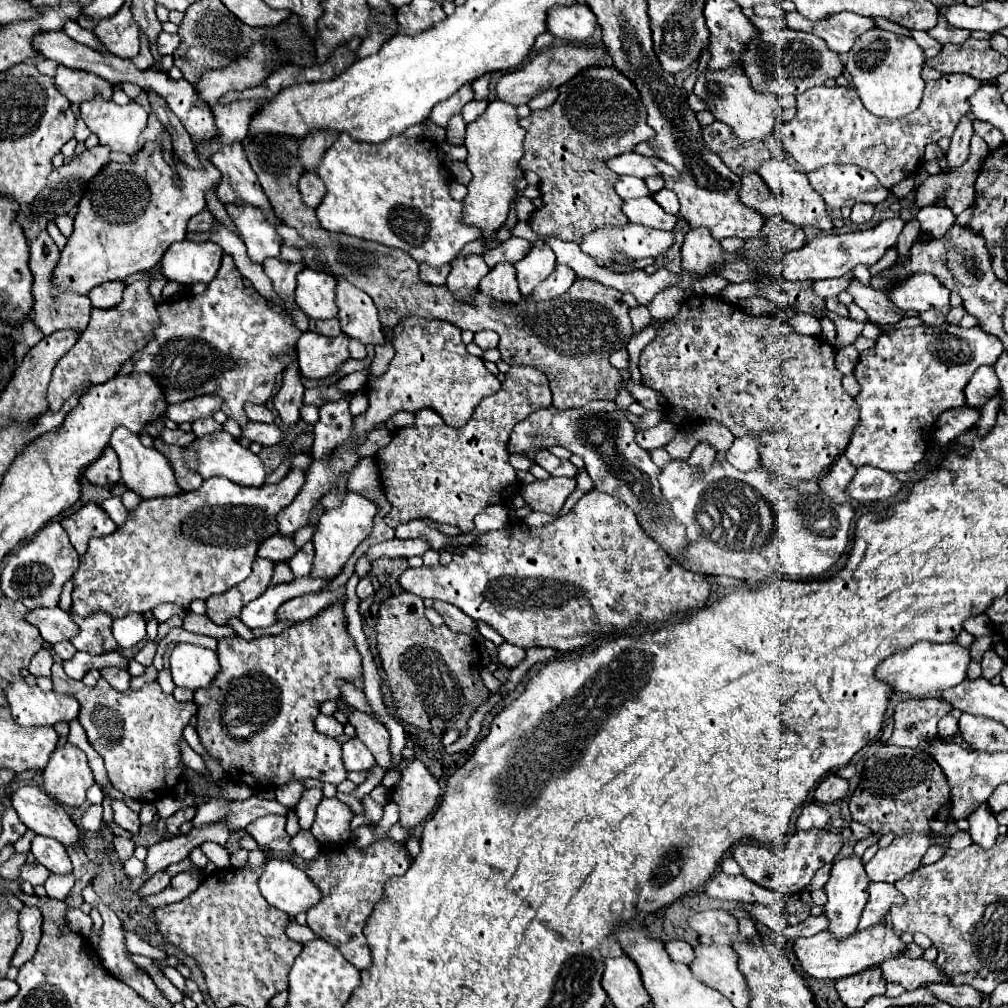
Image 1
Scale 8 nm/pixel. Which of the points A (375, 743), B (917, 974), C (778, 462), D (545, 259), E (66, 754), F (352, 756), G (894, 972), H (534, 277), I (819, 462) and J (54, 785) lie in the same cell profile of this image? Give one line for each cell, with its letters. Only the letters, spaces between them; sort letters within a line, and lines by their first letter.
A
B G
C I
D H
E J
F

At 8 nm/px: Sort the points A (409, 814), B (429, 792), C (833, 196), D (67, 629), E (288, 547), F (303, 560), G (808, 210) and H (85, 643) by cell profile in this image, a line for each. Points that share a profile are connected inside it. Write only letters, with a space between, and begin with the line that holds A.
A B
C
D
E
F
G
H

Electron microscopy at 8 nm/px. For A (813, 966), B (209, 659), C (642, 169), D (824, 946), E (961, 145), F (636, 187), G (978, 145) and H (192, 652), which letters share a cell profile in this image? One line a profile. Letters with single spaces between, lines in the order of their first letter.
A D
B H
C
E
F
G

